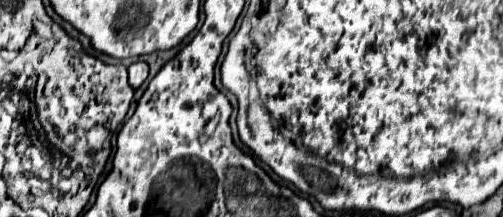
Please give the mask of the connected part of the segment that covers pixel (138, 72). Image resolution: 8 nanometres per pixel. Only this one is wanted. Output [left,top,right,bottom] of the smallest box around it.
[128,61,148,89]

